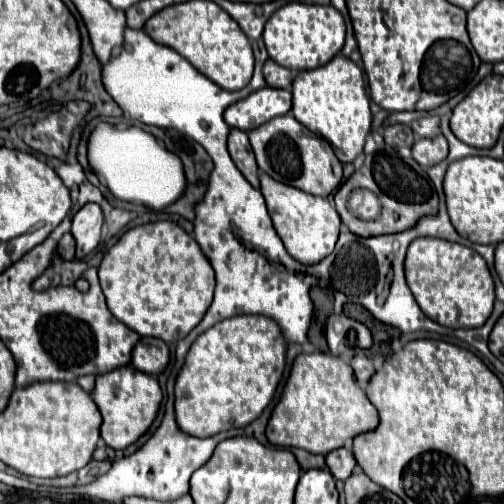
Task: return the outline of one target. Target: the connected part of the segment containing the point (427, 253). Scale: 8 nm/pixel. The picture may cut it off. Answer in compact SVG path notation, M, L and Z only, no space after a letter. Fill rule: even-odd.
M418 237L408 245L404 271L414 299L432 321L450 329L460 329L482 327L490 317L496 299L494 281L484 259L474 249L436 237Z

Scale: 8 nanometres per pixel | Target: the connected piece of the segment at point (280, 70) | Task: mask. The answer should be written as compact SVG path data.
M268 59L264 63L264 79L268 87L278 87L278 89L290 89L292 83L292 73L286 67L280 67L278 63L274 63L272 59Z

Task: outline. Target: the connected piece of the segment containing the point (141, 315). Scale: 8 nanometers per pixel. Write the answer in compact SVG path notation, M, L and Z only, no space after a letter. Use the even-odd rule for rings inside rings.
M154 221L128 229L102 257L98 267L102 291L106 295L108 309L116 319L126 323L132 331L142 337L156 337L162 341L184 339L204 317L212 303L214 293L214 269L204 257L198 243L172 221Z

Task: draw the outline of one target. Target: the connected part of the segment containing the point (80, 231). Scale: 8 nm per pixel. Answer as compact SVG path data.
M96 203L84 205L72 219L72 235L76 239L76 259L86 257L92 253L100 243L100 231L102 231L102 211Z

